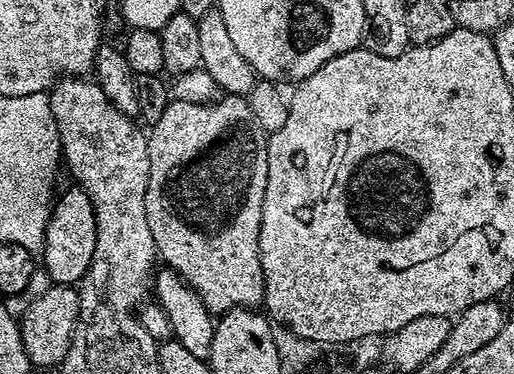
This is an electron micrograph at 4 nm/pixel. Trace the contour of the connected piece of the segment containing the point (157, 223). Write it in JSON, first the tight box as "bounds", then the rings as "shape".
{"bounds":[145,95,269,314],"shape":[[[220,95],[218,100],[209,104],[194,104],[172,100],[167,105],[165,114],[156,124],[150,125],[147,145],[149,146],[149,186],[145,190],[145,218],[149,218],[149,230],[153,230],[153,242],[158,259],[163,260],[170,271],[175,272],[205,302],[205,306],[213,314],[232,312],[234,308],[258,309],[263,304],[265,294],[265,278],[261,270],[261,254],[259,253],[259,235],[261,234],[261,210],[265,202],[265,182],[269,174],[267,165],[267,142],[269,136],[262,126],[253,118],[253,110],[249,110],[249,102],[245,96]]]}

